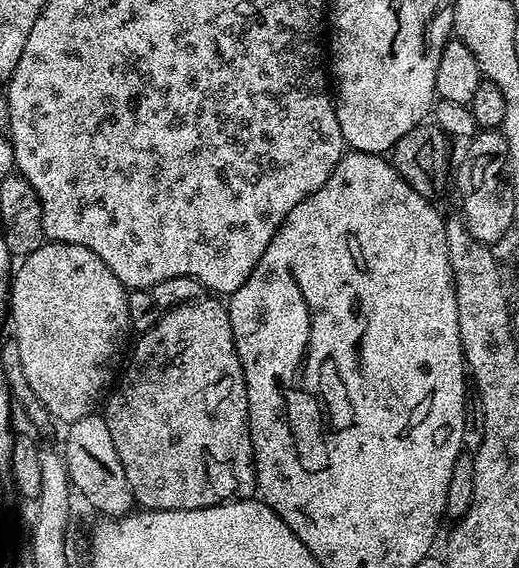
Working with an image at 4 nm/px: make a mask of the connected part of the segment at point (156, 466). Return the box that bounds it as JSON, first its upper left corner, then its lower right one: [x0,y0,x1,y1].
[104,297,256,511]

